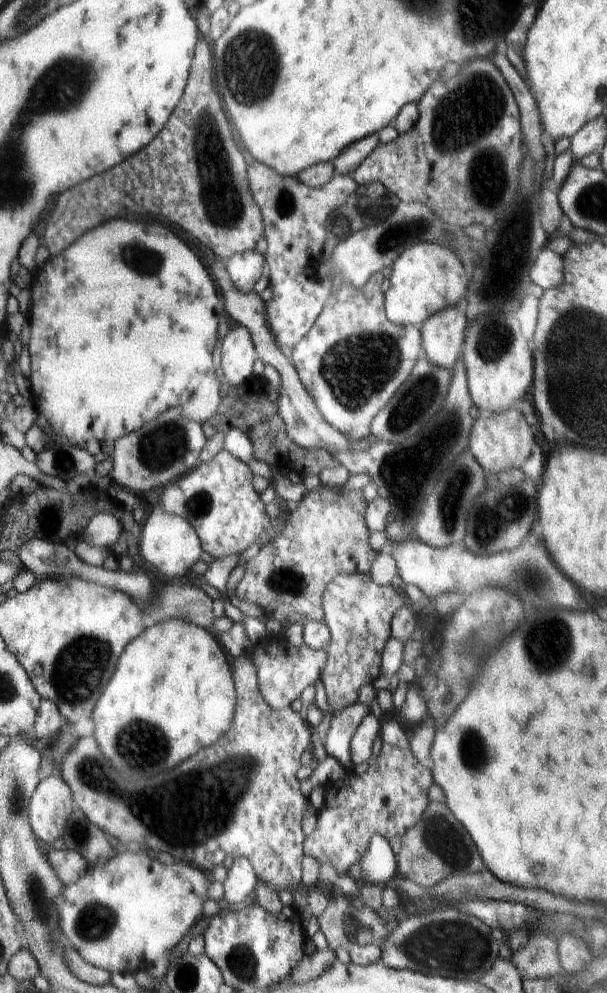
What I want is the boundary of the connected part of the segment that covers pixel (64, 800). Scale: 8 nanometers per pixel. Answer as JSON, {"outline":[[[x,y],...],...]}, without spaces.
{"outline":[[[48,776],[43,781],[39,781],[39,786],[35,790],[30,802],[30,821],[32,830],[41,842],[52,848],[52,842],[58,840],[66,828],[68,817],[76,809],[74,792],[71,787],[64,782],[63,778]]]}

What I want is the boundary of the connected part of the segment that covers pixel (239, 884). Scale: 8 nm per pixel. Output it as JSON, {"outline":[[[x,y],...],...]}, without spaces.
{"outline":[[[234,856],[223,882],[224,899],[231,908],[239,907],[248,902],[248,894],[255,890],[259,882],[252,863],[246,857]]]}

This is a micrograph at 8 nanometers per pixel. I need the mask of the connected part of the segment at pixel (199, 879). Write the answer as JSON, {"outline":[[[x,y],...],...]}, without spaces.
{"outline":[[[146,852],[115,854],[108,862],[100,864],[96,872],[92,868],[75,885],[63,888],[57,901],[61,927],[72,948],[90,964],[110,973],[120,971],[133,975],[156,964],[175,948],[194,924],[202,920],[202,906],[210,899],[211,882],[202,869],[190,866],[190,863],[176,862],[164,866]]]}

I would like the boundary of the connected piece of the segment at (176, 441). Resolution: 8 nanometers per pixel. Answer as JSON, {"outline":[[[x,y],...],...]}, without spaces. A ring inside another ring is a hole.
{"outline":[[[178,406],[170,408],[154,422],[148,422],[144,430],[136,430],[136,434],[126,434],[114,442],[114,452],[109,457],[113,461],[112,480],[133,493],[141,493],[182,478],[200,462],[199,454],[207,443],[202,429],[202,423],[186,418]]]}

